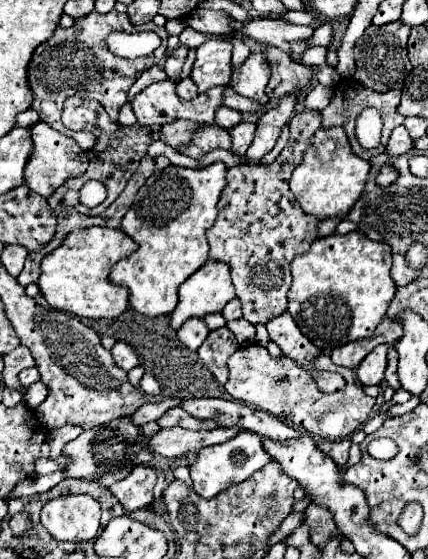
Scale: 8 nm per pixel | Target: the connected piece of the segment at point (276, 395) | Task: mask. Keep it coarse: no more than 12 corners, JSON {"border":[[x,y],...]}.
{"border":[[258,343],[228,359],[232,399],[328,441],[368,421],[376,401],[326,351],[316,371],[346,389],[316,389],[310,373]]}

